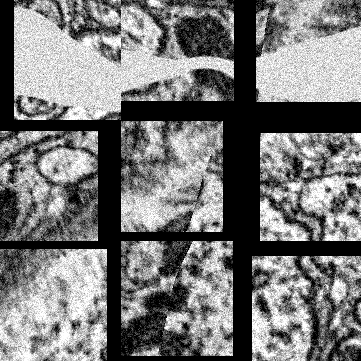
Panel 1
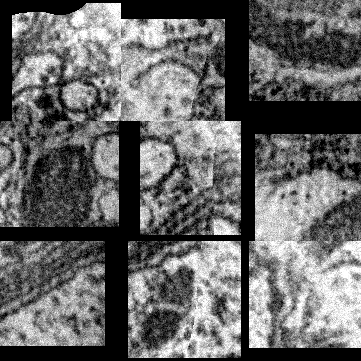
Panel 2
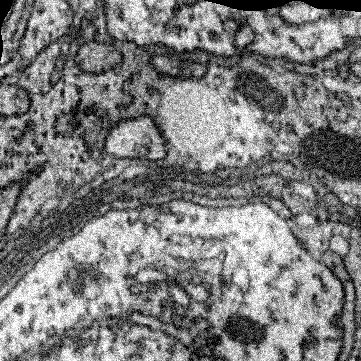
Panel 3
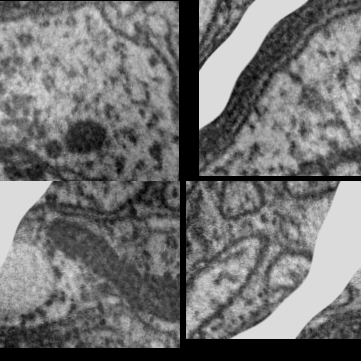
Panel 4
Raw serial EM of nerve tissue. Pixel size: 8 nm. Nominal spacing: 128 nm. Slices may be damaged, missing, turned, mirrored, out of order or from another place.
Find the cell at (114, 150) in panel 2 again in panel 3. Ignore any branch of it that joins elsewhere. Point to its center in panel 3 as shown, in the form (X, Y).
(137, 138)

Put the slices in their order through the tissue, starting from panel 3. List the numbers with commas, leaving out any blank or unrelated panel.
3, 4, 1, 2

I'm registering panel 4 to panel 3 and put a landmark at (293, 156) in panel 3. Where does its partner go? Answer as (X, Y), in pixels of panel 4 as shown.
(123, 300)

